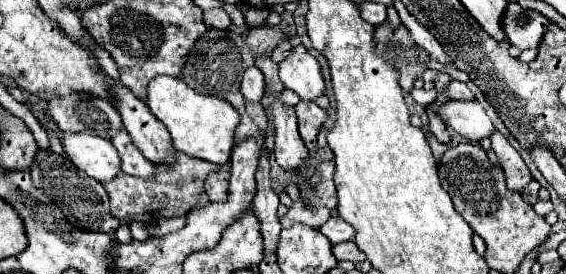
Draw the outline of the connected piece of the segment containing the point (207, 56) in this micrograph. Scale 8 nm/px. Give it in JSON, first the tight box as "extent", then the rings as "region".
{"extent":[179,27,289,143],"region":[[[257,27],[257,29],[249,29],[243,35],[237,35],[229,29],[221,31],[221,29],[209,29],[193,47],[193,51],[187,57],[187,65],[183,67],[183,73],[179,75],[179,79],[183,79],[191,89],[195,89],[201,95],[215,95],[221,97],[225,101],[229,101],[235,109],[239,109],[241,113],[241,123],[235,131],[235,143],[241,143],[247,137],[255,137],[257,141],[263,141],[261,131],[257,129],[257,125],[253,123],[253,119],[245,113],[245,99],[239,91],[241,85],[241,77],[245,73],[245,69],[249,69],[257,57],[261,55],[271,55],[271,51],[283,43],[285,39],[289,39],[289,35],[279,29],[279,27]]]}

